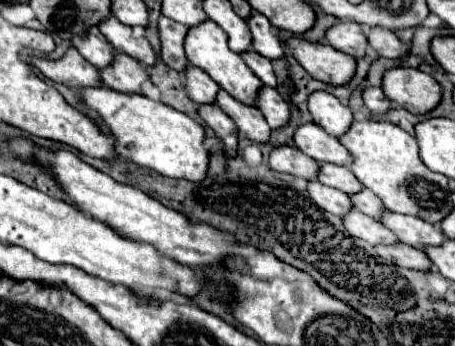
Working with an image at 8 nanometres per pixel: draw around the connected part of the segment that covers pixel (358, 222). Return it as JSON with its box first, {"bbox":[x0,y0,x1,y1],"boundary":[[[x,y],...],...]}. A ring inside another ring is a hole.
{"bbox":[344,209,400,245],"boundary":[[[356,209],[344,217],[344,227],[352,237],[364,239],[370,245],[398,245],[400,243],[400,239],[396,239],[390,229],[386,229],[378,221],[372,221],[370,217],[366,217],[364,213]]]}

